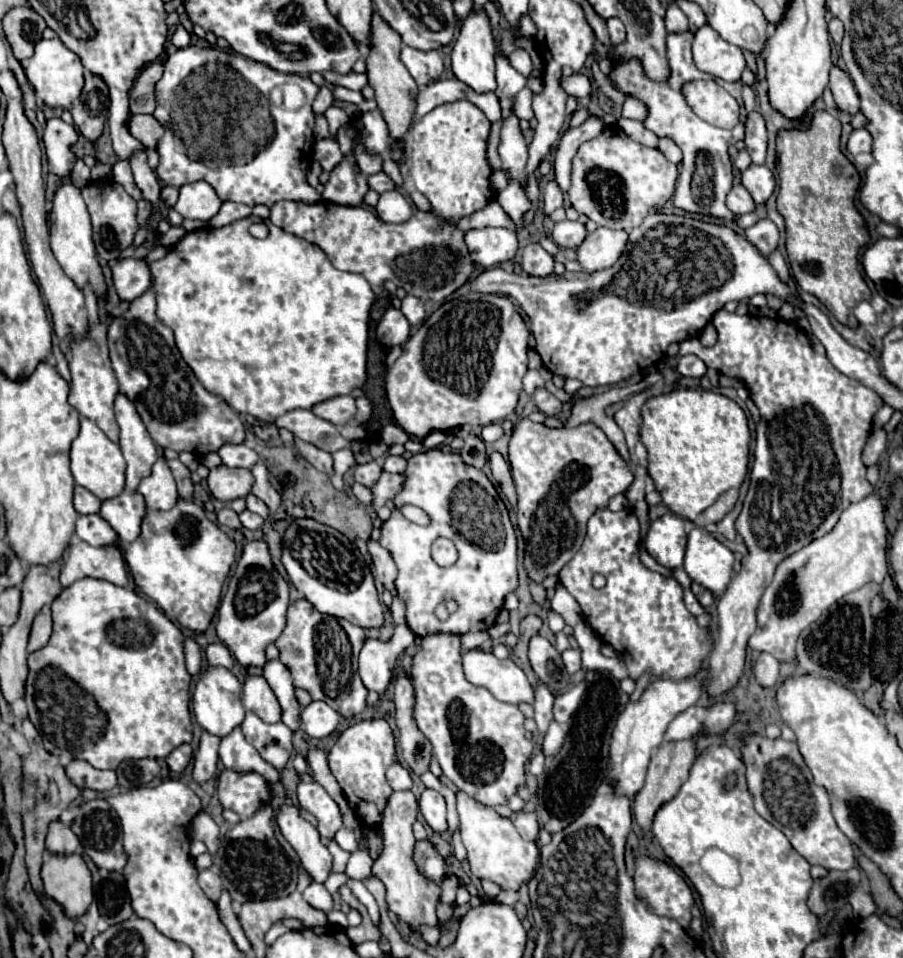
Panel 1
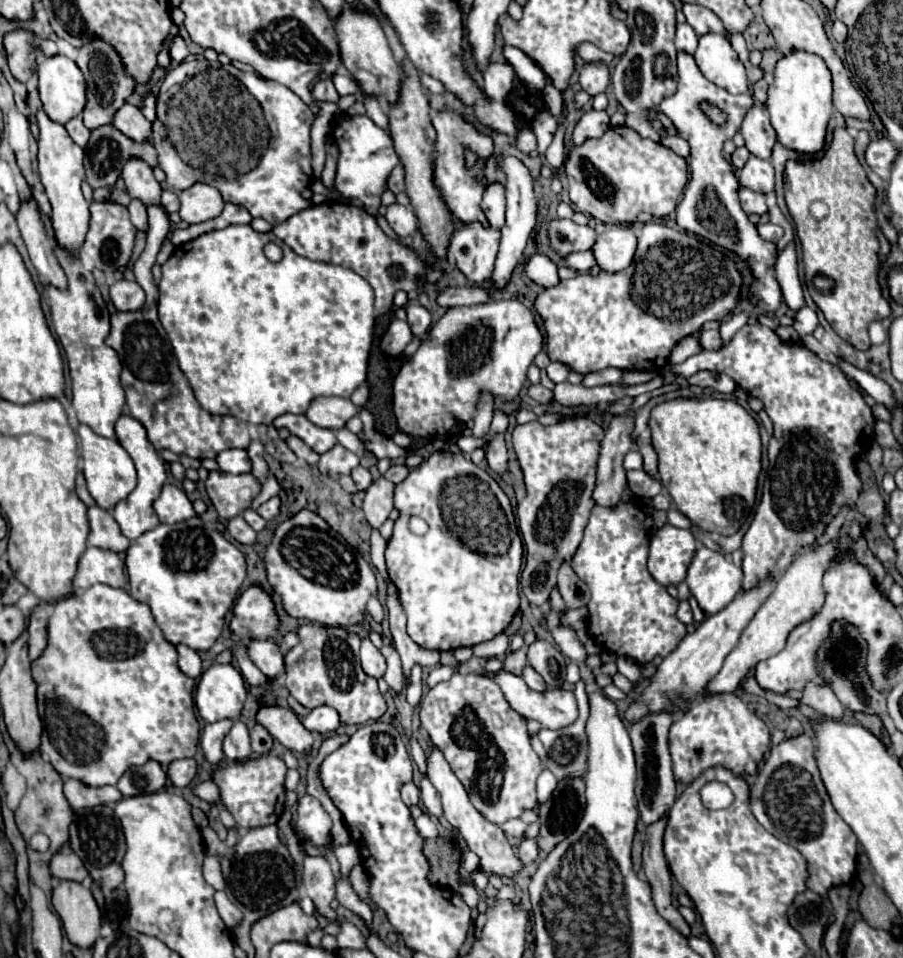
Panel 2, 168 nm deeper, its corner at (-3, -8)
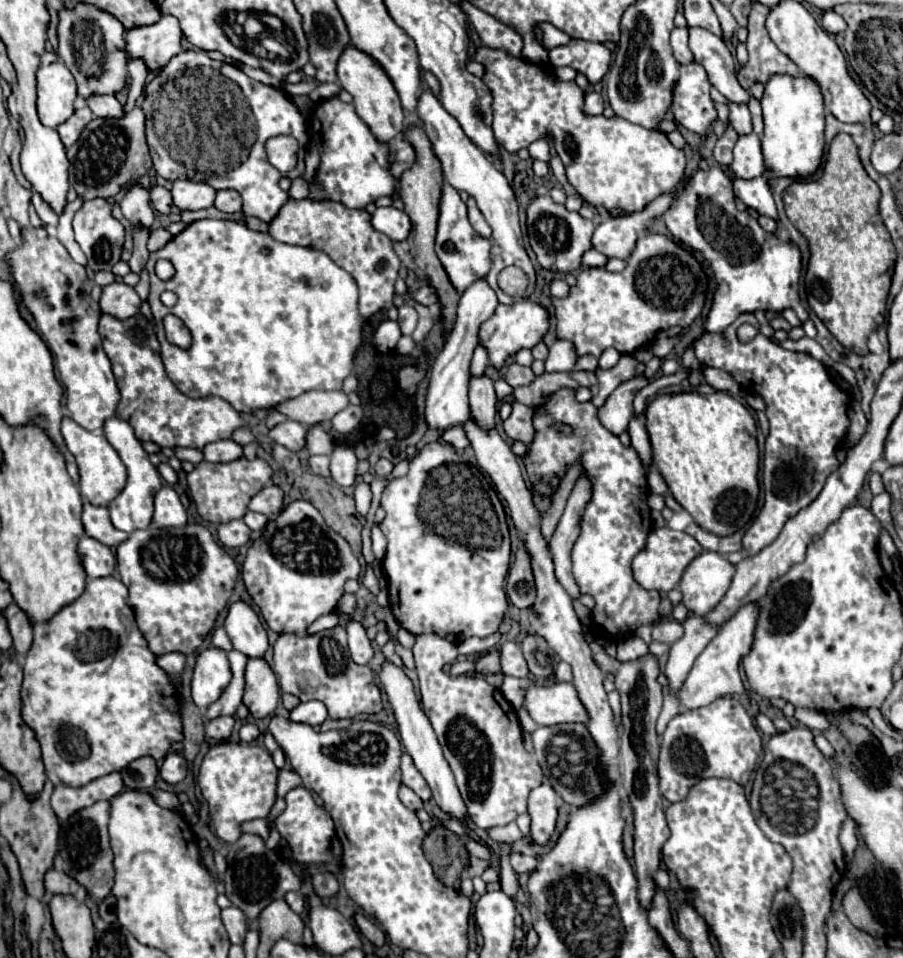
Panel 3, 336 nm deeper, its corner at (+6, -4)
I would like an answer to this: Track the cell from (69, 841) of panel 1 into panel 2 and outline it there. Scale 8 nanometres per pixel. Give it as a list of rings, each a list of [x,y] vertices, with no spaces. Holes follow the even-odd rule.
[[[59,851],[53,859],[51,859],[51,875],[59,881],[77,881],[77,883],[83,883],[87,881],[89,873],[87,869],[83,867],[81,859],[73,853],[63,853]]]

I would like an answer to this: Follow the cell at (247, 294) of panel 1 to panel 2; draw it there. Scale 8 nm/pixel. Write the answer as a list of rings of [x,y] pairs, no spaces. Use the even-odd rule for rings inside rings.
[[[233,225],[233,227],[225,227],[221,231],[209,231],[189,243],[175,247],[173,255],[163,263],[161,271],[163,271],[163,277],[159,283],[159,319],[171,339],[179,369],[187,377],[197,403],[205,411],[209,411],[213,415],[233,415],[251,425],[259,425],[259,423],[269,425],[275,417],[279,417],[283,413],[305,413],[309,403],[315,397],[321,397],[321,395],[351,397],[351,393],[361,383],[365,383],[367,357],[369,357],[369,349],[371,349],[373,341],[375,311],[373,311],[373,289],[355,271],[341,267],[341,265],[305,259],[305,257],[297,255],[281,239],[277,239],[273,233],[257,233],[251,229],[251,225]],[[269,241],[277,243],[283,249],[283,259],[279,263],[271,263],[263,253],[263,245]]]

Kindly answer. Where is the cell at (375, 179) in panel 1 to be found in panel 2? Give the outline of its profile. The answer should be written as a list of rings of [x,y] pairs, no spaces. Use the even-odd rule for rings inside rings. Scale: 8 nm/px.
[[[401,163],[393,169],[393,173],[391,173],[391,177],[389,177],[389,189],[391,189],[395,195],[405,189],[405,169],[401,167]]]

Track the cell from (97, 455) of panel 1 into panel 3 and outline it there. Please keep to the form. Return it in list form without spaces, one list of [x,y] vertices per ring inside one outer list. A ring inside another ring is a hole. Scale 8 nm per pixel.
[[[68,417],[62,419],[62,437],[66,441],[68,451],[76,457],[76,463],[78,463],[82,497],[86,497],[92,505],[108,505],[126,485],[126,467],[120,461],[114,447],[106,441],[104,435],[86,431]]]

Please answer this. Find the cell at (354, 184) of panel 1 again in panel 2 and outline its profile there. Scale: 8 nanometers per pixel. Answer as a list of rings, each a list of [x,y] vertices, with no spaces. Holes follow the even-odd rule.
[[[367,115],[339,117],[331,129],[333,143],[341,143],[341,159],[337,159],[335,188],[345,199],[357,199],[369,215],[377,215],[381,205],[381,195],[387,189],[387,177],[399,163],[393,147],[393,139],[387,131],[379,129]]]

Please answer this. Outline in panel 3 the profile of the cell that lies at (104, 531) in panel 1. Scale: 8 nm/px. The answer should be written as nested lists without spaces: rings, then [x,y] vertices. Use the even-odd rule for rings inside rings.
[[[84,501],[84,513],[82,513],[82,523],[86,529],[86,535],[108,545],[108,547],[116,547],[120,545],[124,539],[128,539],[128,533],[124,531],[116,531],[110,523],[110,515],[106,507],[98,507],[92,505],[88,501]]]

